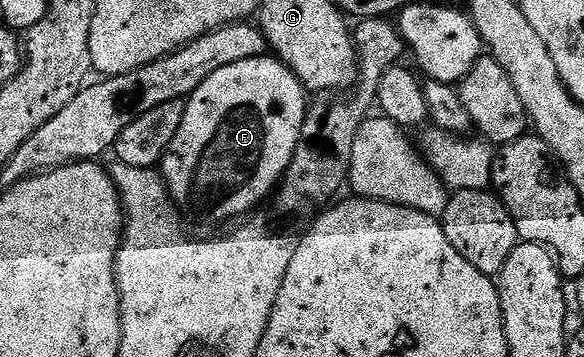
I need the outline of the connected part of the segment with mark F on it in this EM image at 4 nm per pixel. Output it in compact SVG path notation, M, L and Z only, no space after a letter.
M264 57L262 59L246 59L237 61L233 65L225 65L225 69L217 69L213 77L209 77L197 90L186 100L187 108L185 117L181 121L181 129L177 129L177 137L169 145L169 149L163 155L161 174L163 182L167 184L167 191L171 194L171 201L180 212L192 211L211 223L227 223L238 215L247 215L263 198L270 196L280 185L280 180L289 169L293 161L294 150L297 149L298 139L301 137L302 123L306 119L309 108L309 95L297 76L287 66L279 62L275 57Z

